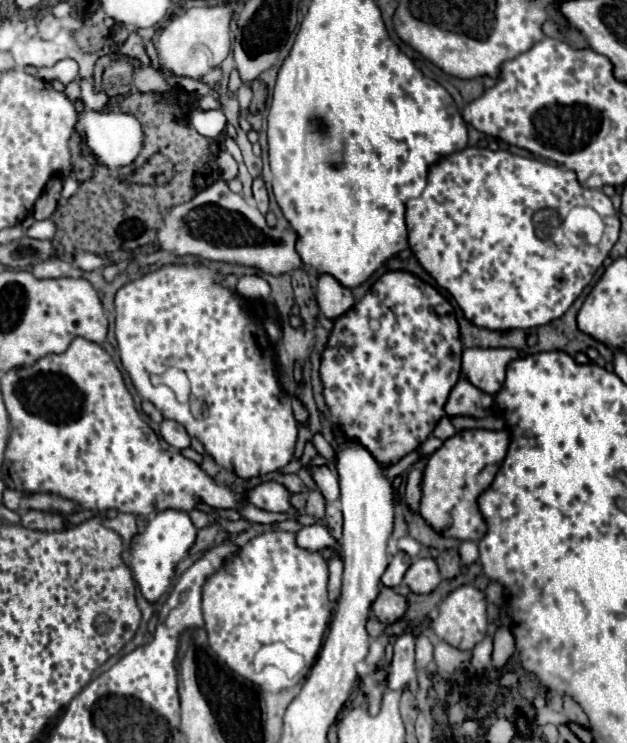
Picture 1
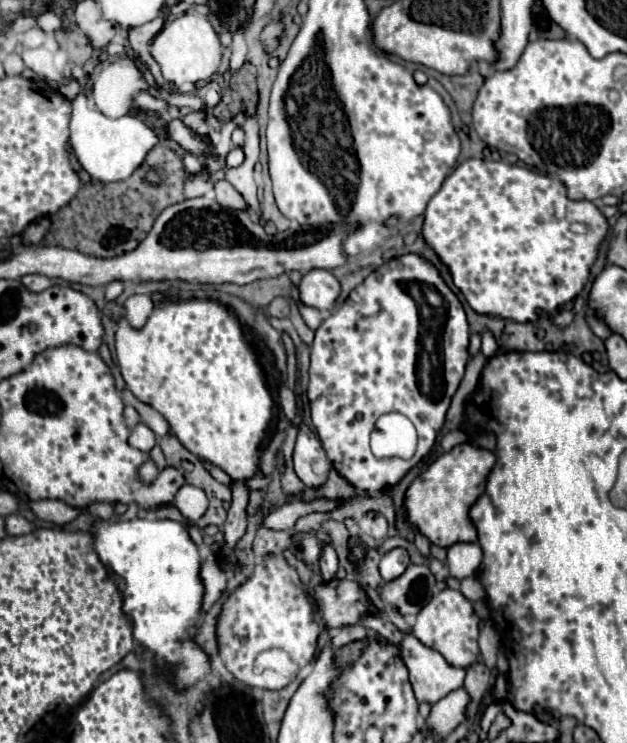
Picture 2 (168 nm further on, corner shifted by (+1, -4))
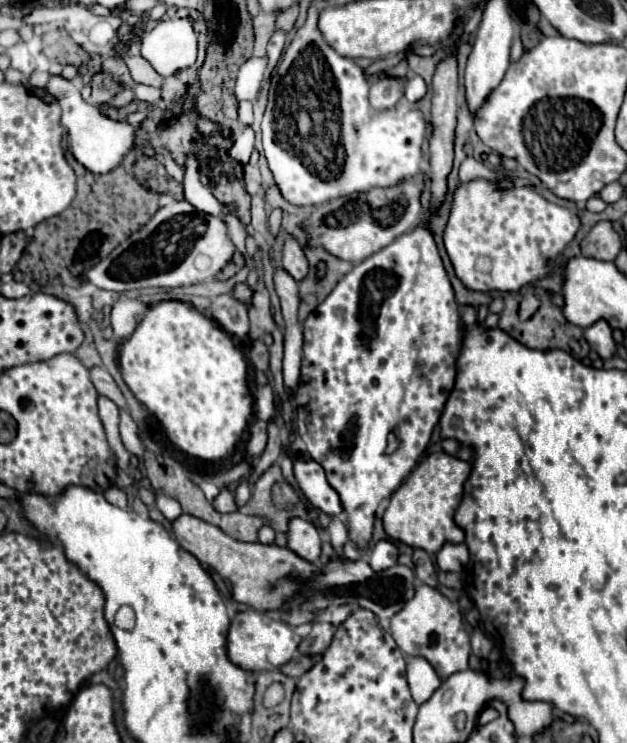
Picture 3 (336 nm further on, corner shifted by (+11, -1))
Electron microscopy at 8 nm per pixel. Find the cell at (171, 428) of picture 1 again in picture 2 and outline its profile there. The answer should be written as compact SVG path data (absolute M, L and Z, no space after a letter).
M123 390L121 394L123 394L123 398L125 398L129 404L133 404L133 406L137 408L137 412L143 416L143 422L145 422L145 424L155 432L155 436L163 438L163 436L171 434L171 428L169 428L167 420L165 420L159 412L155 412L155 410L153 410L151 406L147 406L147 404L135 400L135 398L129 394L129 390Z

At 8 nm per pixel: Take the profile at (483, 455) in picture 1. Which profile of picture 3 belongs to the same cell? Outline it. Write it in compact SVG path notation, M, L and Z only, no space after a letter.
M447 453L427 455L407 477L407 481L391 495L389 507L383 515L385 533L413 549L425 549L435 555L445 543L463 543L465 533L455 525L453 515L461 503L463 483L471 473L471 465Z

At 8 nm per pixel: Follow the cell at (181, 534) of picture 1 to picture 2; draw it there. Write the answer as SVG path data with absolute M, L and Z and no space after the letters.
M135 518L135 520L109 520L109 522L97 522L95 524L95 540L93 540L95 552L99 554L99 560L107 566L111 572L111 578L115 580L117 588L123 594L123 610L129 614L133 622L133 636L139 640L145 648L155 652L157 664L177 664L177 688L191 688L199 680L211 680L211 686L217 688L219 680L211 676L209 658L205 652L191 640L197 626L201 624L201 598L203 598L203 586L199 580L199 552L195 542L191 540L187 528L175 520L169 518Z

